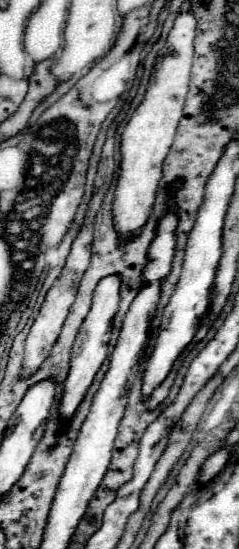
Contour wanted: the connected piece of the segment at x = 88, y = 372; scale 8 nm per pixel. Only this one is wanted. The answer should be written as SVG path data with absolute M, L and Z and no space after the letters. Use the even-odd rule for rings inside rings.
M118 273L106 275L96 285L92 307L90 307L90 311L88 311L88 315L86 315L86 319L84 319L80 331L78 331L74 347L72 347L72 367L70 367L68 379L64 383L64 393L62 393L62 403L60 403L60 417L64 421L68 421L70 415L74 415L78 403L84 399L84 393L92 385L92 379L94 379L96 371L100 369L102 361L106 359L112 319L114 319L114 315L118 311L118 303L120 303L120 285L122 285L122 277Z

